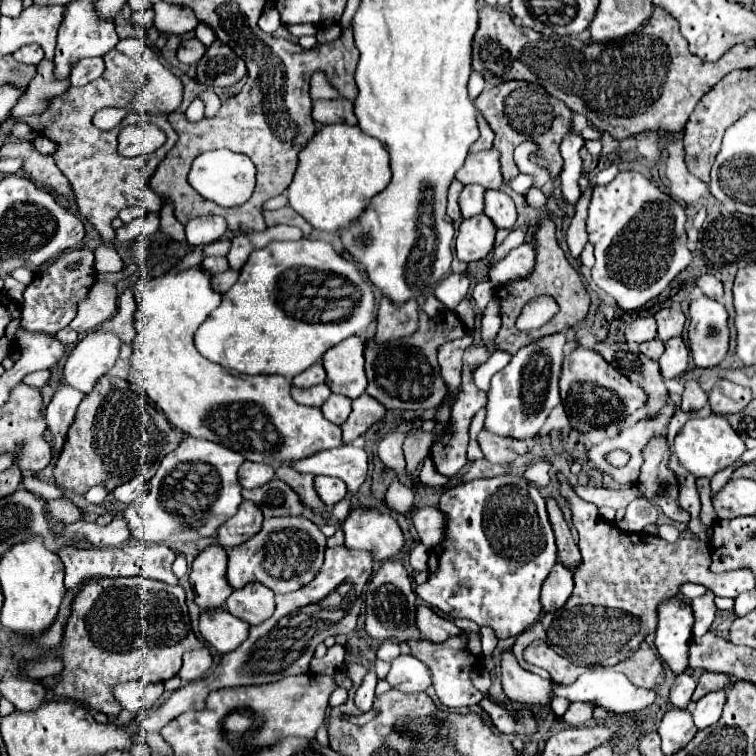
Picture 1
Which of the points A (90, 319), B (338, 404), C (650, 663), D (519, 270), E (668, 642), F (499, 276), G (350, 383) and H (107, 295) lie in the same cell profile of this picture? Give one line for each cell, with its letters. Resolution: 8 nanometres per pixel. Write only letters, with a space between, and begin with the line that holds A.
A H
B
C
D F
E
G

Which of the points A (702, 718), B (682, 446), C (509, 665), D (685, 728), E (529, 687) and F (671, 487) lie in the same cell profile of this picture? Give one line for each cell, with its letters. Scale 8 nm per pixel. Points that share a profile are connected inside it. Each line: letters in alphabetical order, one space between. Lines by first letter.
A
B
C E
D
F

